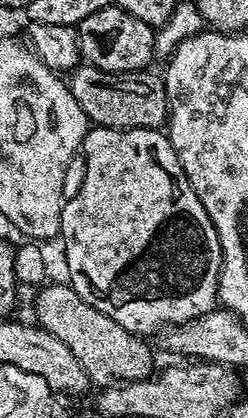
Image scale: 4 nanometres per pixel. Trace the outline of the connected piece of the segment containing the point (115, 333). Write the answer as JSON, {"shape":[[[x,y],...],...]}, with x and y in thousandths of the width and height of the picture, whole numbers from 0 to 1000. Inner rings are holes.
{"shape":[[[181,677],[145,701],[153,703],[145,708],[141,773],[157,782],[185,787],[202,799],[218,799],[218,809],[234,809],[234,818],[254,818],[274,830],[286,844],[298,847],[298,856],[315,856],[331,885],[347,885],[359,911],[375,921],[435,923],[456,914],[581,909],[593,900],[617,897],[613,842],[597,835],[593,818],[581,816],[593,811],[577,801],[476,780],[476,770],[460,770],[460,761],[411,751],[411,742],[379,742],[379,732],[363,732],[339,720],[294,694],[286,679]]]}

